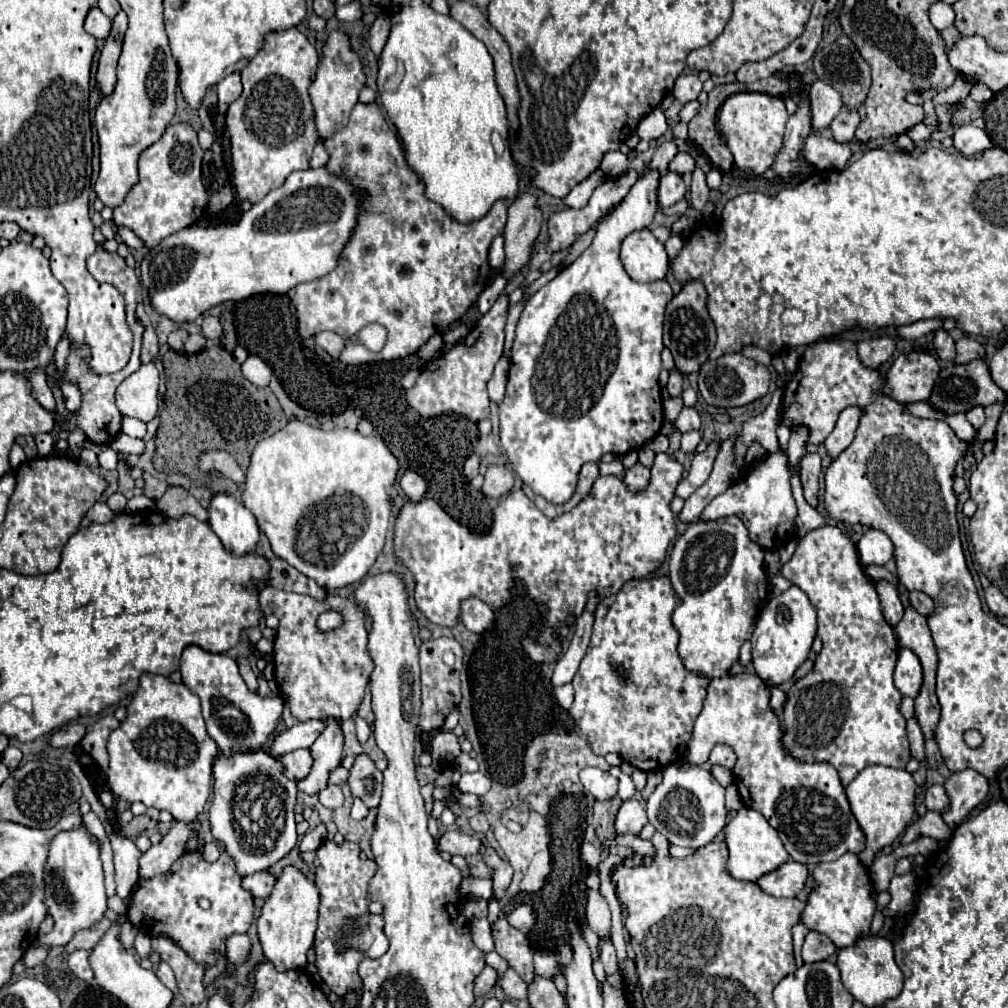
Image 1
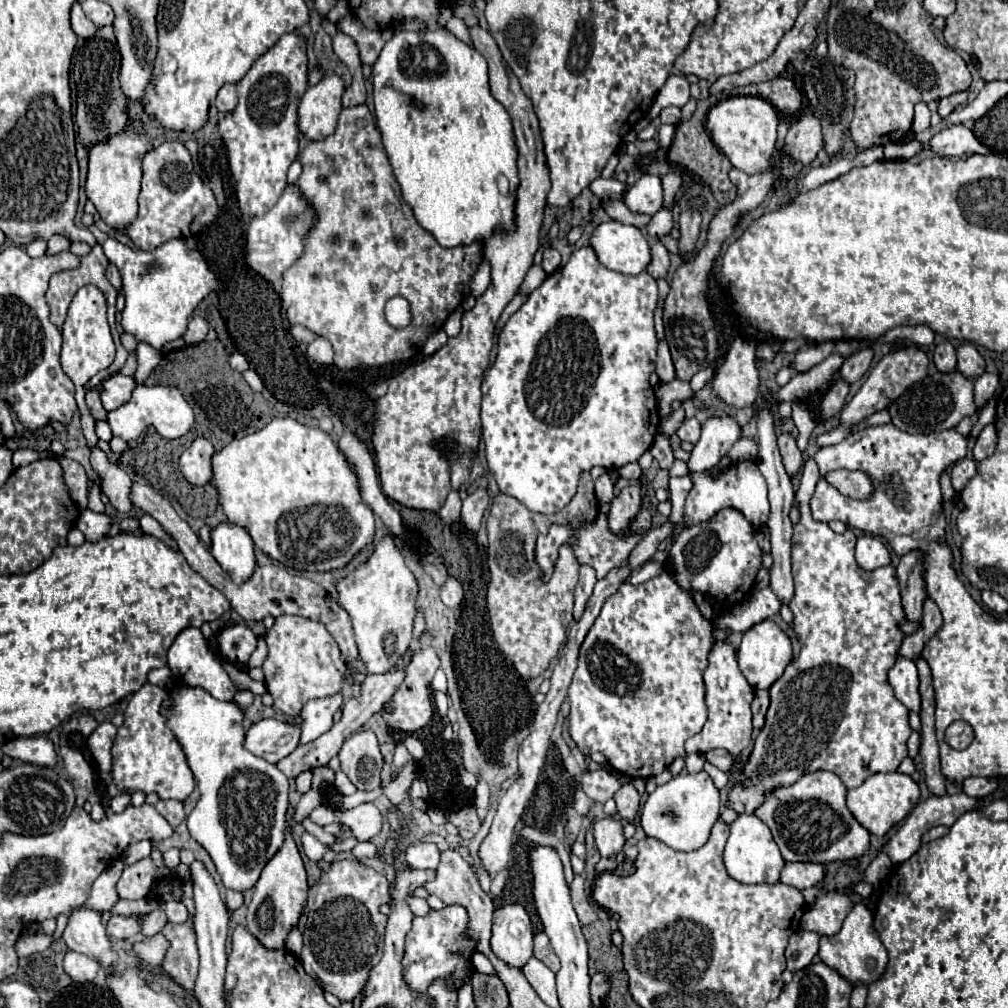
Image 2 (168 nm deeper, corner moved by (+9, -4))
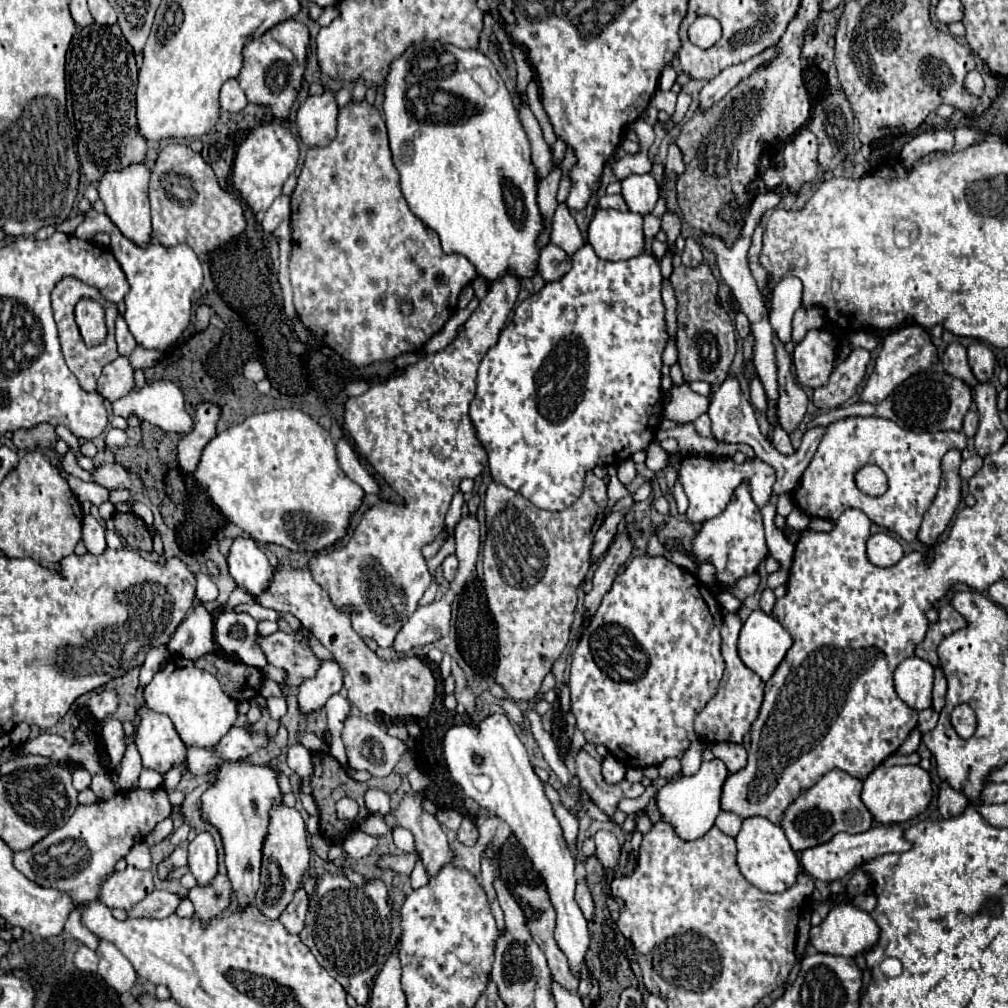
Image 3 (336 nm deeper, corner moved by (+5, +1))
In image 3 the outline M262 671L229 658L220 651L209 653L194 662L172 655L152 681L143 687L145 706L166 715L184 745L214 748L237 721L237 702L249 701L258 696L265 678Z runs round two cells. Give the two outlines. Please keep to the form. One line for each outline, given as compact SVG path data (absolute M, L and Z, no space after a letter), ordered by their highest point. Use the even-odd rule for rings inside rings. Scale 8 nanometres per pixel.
M220 651L209 653L194 661L194 666L214 675L222 690L237 702L249 701L258 696L265 675L262 669L242 664Z
M172 655L168 663L143 688L145 706L166 715L188 747L214 748L237 721L237 701L224 693L214 675L194 666L194 662L185 657Z

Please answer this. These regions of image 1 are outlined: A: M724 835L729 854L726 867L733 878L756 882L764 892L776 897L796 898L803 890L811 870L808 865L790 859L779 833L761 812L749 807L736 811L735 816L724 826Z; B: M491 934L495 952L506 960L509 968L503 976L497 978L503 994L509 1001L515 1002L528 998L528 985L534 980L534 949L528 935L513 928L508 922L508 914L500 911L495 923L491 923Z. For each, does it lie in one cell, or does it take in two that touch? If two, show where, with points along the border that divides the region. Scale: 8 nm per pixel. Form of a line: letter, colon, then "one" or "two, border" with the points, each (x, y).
A: two, border (789, 859), (772, 871), (755, 881)
B: two, border (509, 967), (519, 976), (528, 984)

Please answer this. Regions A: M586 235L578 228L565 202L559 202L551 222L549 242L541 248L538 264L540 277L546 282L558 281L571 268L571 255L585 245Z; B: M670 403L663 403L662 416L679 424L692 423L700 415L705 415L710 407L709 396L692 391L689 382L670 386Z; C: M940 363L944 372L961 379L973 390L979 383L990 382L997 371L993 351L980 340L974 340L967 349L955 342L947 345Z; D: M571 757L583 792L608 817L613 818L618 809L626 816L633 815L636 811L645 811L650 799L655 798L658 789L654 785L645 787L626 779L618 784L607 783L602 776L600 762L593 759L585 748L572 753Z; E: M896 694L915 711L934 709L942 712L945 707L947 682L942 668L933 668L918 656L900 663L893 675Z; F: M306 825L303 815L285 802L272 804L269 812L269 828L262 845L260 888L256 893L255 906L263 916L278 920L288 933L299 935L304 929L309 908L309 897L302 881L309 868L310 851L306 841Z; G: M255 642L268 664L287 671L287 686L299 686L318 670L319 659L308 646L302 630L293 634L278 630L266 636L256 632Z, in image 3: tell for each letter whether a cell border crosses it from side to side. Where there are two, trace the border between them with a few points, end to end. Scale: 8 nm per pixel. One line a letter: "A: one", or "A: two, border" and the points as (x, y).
A: two, border (549, 242), (557, 244), (570, 256)
B: one
C: two, border (967, 349), (967, 362), (973, 376), (979, 382)
D: two, border (645, 787), (644, 791), (636, 797), (625, 796), (617, 804), (619, 808)
E: two, border (934, 668), (932, 688), (931, 707)
F: two, border (301, 885), (293, 893), (289, 903), (279, 913), (277, 919)
G: one

